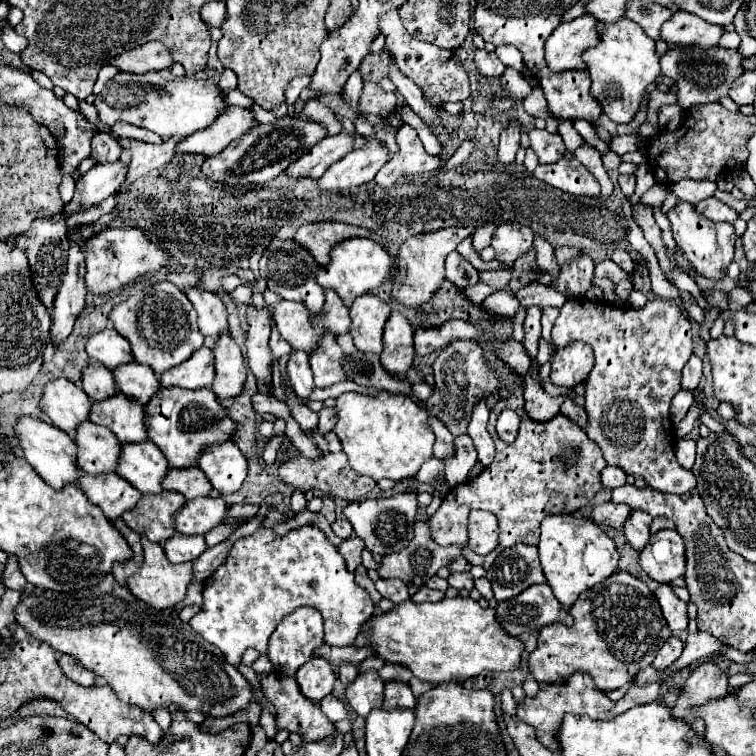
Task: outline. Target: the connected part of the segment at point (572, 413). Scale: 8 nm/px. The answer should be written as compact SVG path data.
M567 396L565 402L561 404L561 414L567 416L569 420L573 420L579 428L585 428L585 424L587 424L587 412L585 412L585 408L577 406L569 396Z

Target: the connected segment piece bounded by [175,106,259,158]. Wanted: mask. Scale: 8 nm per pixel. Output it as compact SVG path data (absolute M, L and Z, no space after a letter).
M231 106L231 112L227 112L227 116L219 116L219 120L211 128L205 128L203 132L197 132L195 136L179 142L175 146L175 156L201 154L205 158L211 158L219 154L229 142L251 132L257 124L259 122L249 108Z

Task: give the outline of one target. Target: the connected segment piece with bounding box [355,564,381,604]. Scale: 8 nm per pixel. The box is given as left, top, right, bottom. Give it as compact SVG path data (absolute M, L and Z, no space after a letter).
M363 564L355 570L355 582L357 582L359 586L363 586L363 588L369 592L369 596L371 596L371 600L373 600L375 604L379 604L379 602L381 602L381 594L377 592L375 582L367 576L367 568L365 568Z

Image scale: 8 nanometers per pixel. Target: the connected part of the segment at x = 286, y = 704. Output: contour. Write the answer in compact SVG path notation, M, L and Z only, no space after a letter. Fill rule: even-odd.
M271 674L271 676L259 676L261 680L261 686L263 686L263 692L265 696L275 704L277 708L277 728L287 728L289 732L297 732L301 734L301 738L305 742L319 742L319 740L325 740L327 736L333 736L337 732L335 724L321 712L319 704L305 698L301 692L299 692L299 686L297 686L297 680L295 678L287 678L287 676L281 676L279 674Z

